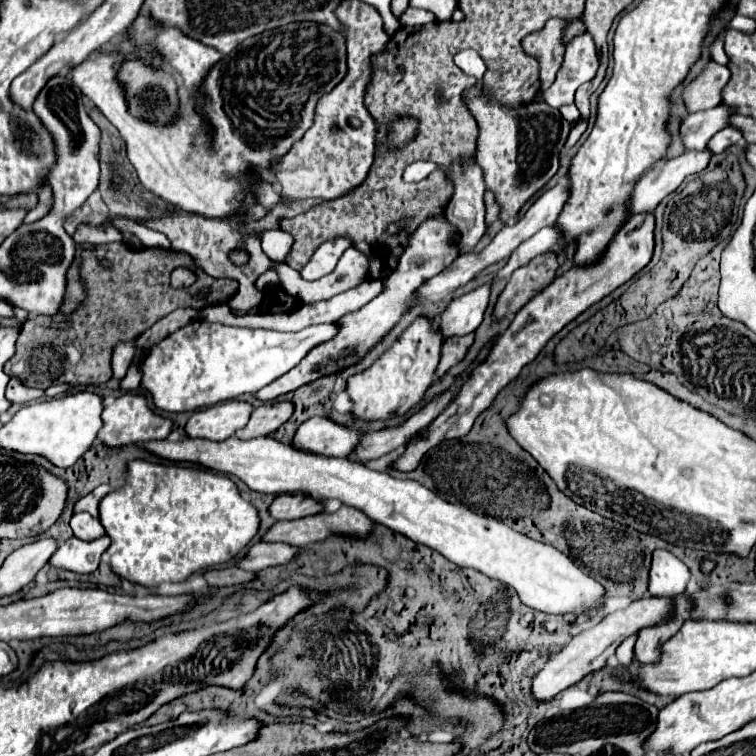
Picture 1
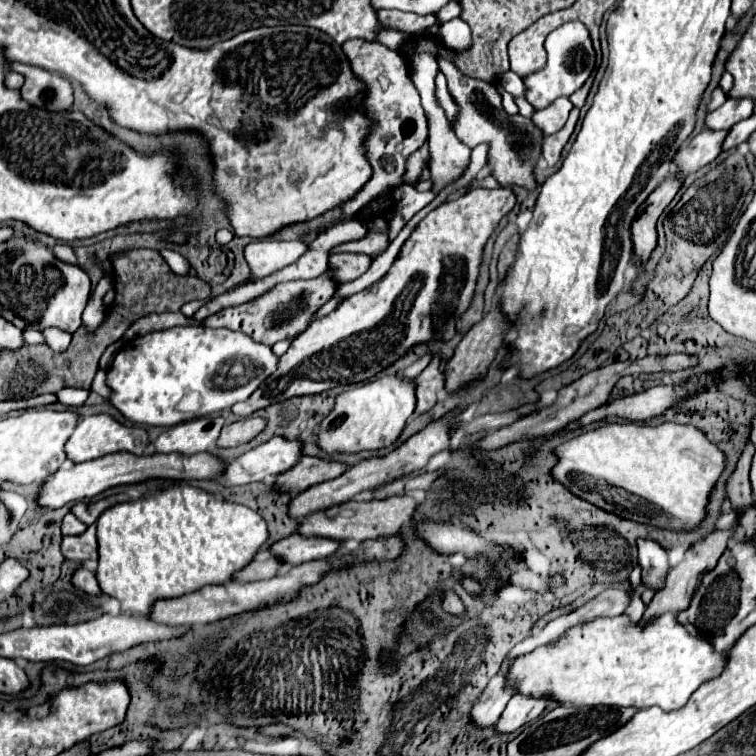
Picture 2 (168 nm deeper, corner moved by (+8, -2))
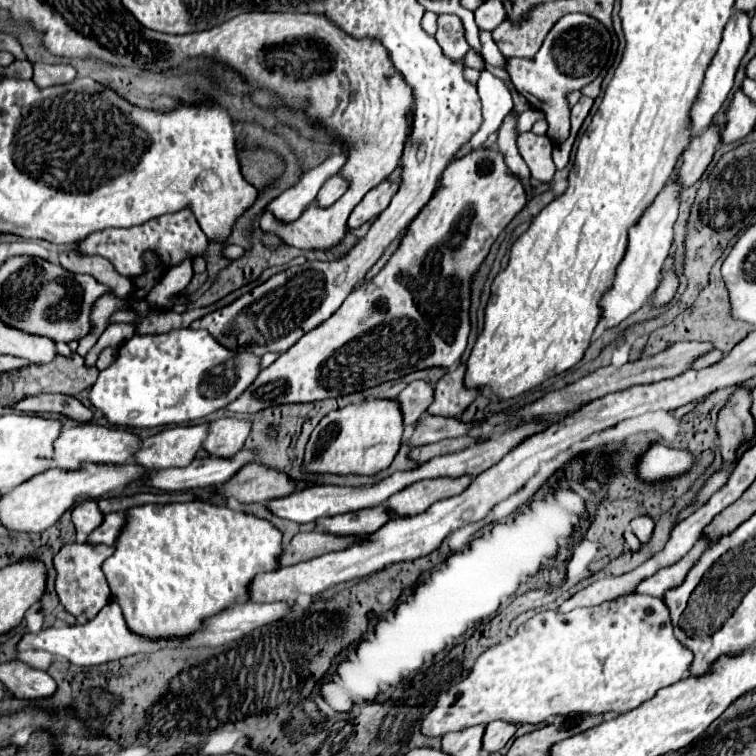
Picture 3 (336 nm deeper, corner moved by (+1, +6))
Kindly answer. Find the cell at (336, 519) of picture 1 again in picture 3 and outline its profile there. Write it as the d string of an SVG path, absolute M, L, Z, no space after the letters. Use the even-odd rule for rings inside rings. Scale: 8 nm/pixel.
M442 477L442 479L424 479L408 485L400 493L394 493L386 501L386 509L394 517L412 517L426 511L432 503L460 495L470 485L470 477Z

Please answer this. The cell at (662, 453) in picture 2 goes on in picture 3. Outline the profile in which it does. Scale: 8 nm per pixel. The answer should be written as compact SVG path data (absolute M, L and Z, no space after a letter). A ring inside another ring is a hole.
M652 443L638 459L636 477L642 483L660 483L686 475L696 465L696 455L688 449L674 449Z

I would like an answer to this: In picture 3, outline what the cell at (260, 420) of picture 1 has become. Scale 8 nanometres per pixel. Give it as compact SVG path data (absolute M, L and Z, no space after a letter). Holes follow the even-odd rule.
M236 417L216 419L210 425L210 435L204 441L204 449L216 457L232 457L244 447L250 429L252 429L250 419L236 419Z

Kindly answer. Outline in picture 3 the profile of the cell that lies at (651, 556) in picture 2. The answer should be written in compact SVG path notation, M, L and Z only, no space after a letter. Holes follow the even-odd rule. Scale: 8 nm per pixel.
M636 517L632 523L632 533L640 539L640 543L648 543L650 537L652 537L652 531L654 531L654 521L650 517Z

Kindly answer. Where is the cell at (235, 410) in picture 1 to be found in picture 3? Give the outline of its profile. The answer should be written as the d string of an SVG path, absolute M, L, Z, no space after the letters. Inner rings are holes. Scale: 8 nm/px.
M210 423L178 425L164 429L142 441L142 447L134 455L136 463L146 469L168 469L188 465L208 437Z

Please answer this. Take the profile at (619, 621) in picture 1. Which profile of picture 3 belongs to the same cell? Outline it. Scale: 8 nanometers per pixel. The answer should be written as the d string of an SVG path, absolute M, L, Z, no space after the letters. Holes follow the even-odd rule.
M492 721L492 723L488 723L484 739L482 739L484 753L500 751L508 743L508 739L516 733L518 727L520 727L520 723L512 723L512 721Z

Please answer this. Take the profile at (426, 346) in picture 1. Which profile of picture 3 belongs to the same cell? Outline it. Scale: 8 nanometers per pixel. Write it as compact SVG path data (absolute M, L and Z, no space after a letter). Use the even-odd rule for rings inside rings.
M368 397L362 403L346 405L328 413L312 431L304 455L306 473L336 473L336 475L372 475L386 469L396 457L402 431L404 413L396 399Z

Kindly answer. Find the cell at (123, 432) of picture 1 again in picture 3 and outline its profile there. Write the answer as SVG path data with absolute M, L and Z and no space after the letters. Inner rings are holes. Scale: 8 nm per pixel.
M92 421L78 423L72 429L64 429L56 439L56 467L60 469L78 469L82 461L88 463L128 463L134 459L134 453L140 449L142 439L132 431L120 427L96 425Z

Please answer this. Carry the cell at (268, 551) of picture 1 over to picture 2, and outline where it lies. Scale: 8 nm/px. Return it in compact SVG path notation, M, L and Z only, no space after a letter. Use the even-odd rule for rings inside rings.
M299 533L277 541L271 551L283 557L289 565L301 565L313 559L323 559L333 555L343 541L329 541L329 537L301 537Z

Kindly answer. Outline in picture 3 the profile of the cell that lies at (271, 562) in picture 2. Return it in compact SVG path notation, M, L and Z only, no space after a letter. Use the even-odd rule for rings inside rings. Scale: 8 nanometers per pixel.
M312 531L312 533L298 533L290 547L278 555L278 565L296 565L300 561L308 561L312 557L320 557L334 549L344 549L356 543L360 537L326 537L326 533Z

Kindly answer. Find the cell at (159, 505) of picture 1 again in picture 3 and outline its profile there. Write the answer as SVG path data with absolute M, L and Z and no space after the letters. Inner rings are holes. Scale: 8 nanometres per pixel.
M206 501L140 505L126 509L126 523L116 537L116 551L110 555L102 571L108 579L112 599L122 607L126 623L144 637L186 637L202 627L202 621L228 605L246 599L246 587L260 571L276 569L276 557L282 547L282 533L266 519L252 513L234 511L230 507Z

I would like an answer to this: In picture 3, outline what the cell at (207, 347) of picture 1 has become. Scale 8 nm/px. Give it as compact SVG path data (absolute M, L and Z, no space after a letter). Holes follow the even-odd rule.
M186 327L158 335L134 335L118 349L116 361L100 371L90 401L114 425L182 425L236 401L260 371L258 355L226 349L206 329Z

